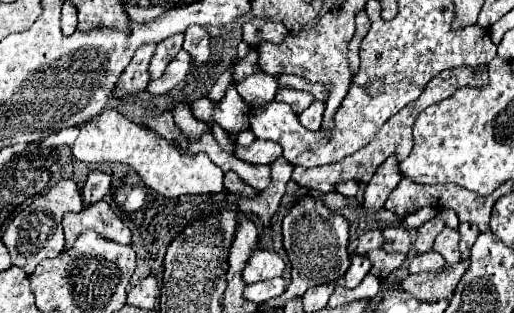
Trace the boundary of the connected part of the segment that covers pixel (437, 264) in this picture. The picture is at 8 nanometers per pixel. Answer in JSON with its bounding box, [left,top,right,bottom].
[410,251,448,273]

